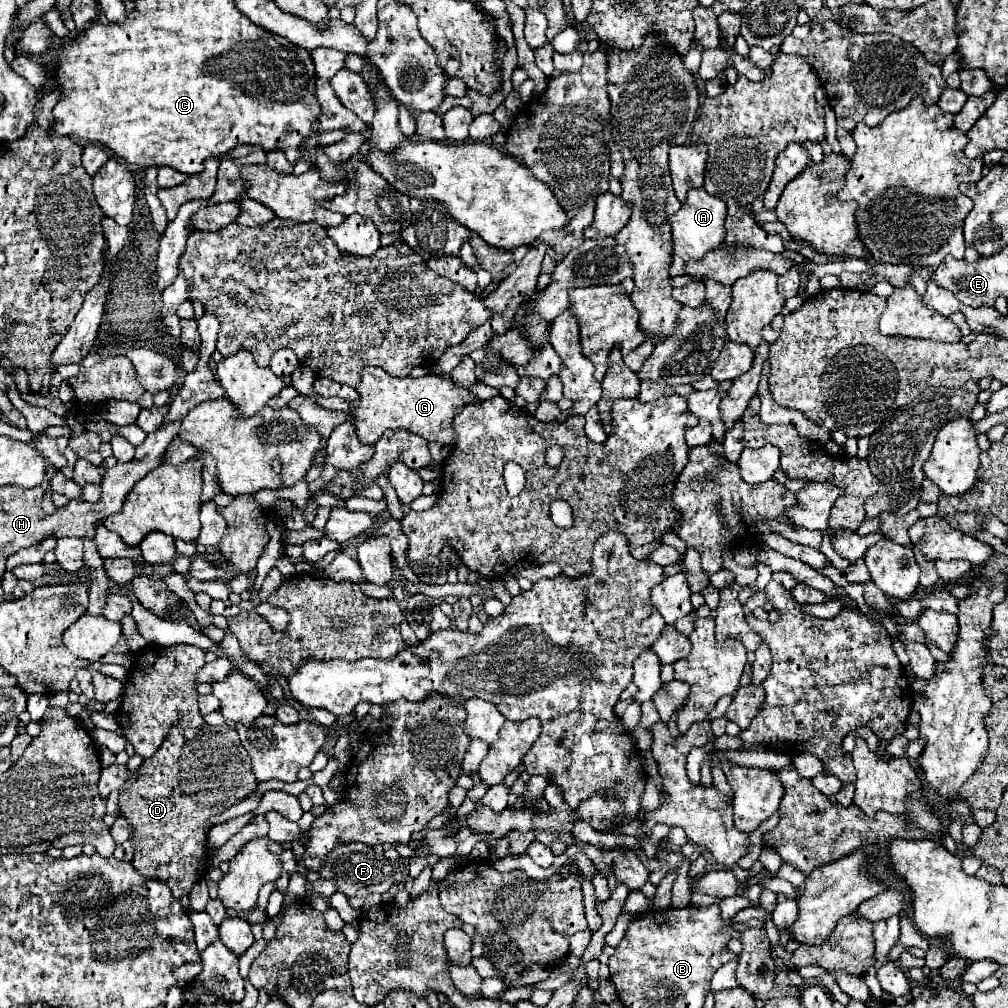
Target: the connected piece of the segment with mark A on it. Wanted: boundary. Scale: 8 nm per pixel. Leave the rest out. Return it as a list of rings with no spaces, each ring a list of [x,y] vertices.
[[[692,188],[688,192],[686,204],[670,218],[672,226],[672,266],[670,266],[670,276],[682,276],[684,274],[684,264],[694,258],[700,260],[704,254],[712,248],[716,248],[724,240],[724,218],[726,218],[726,204],[718,196],[710,196],[704,188]]]

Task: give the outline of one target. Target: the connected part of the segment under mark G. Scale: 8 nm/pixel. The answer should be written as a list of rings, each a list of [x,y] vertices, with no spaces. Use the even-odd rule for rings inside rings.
[[[366,366],[360,374],[362,378],[356,386],[360,398],[350,404],[350,410],[356,434],[364,444],[376,444],[388,428],[404,428],[426,438],[428,442],[452,444],[454,412],[466,404],[480,404],[476,396],[472,396],[466,388],[458,388],[450,378],[432,374],[426,374],[422,378],[396,378],[376,366]]]

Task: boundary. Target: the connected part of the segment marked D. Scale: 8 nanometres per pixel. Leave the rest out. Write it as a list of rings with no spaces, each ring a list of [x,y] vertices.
[[[208,724],[198,726],[198,728],[172,728],[170,736],[162,742],[162,746],[156,750],[156,754],[154,754],[152,758],[146,758],[144,764],[140,766],[140,770],[138,770],[138,780],[132,782],[132,784],[128,784],[126,788],[122,788],[122,794],[120,794],[122,816],[134,826],[134,838],[132,838],[132,844],[134,844],[134,848],[136,848],[136,852],[134,852],[134,860],[132,860],[134,868],[136,868],[142,876],[146,876],[146,878],[162,880],[164,884],[168,884],[168,888],[172,890],[174,898],[182,898],[184,894],[188,894],[188,892],[192,890],[192,886],[194,886],[198,880],[202,880],[202,878],[206,876],[206,872],[208,872],[206,838],[208,838],[208,830],[210,830],[210,828],[208,828],[206,820],[208,820],[210,816],[222,814],[222,812],[228,810],[230,806],[238,804],[240,798],[246,798],[252,790],[256,790],[256,786],[258,786],[258,780],[254,778],[254,774],[252,774],[252,770],[250,770],[250,758],[248,758],[248,752],[246,752],[244,746],[240,744],[240,740],[238,740],[238,732],[236,732],[234,728],[228,728],[228,726],[208,726]]]

